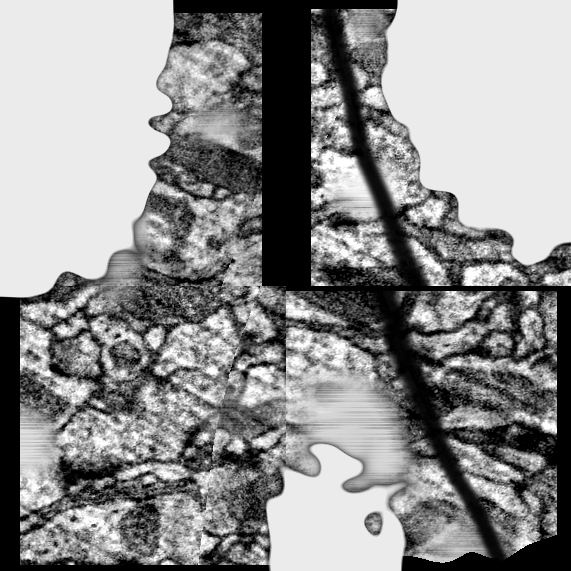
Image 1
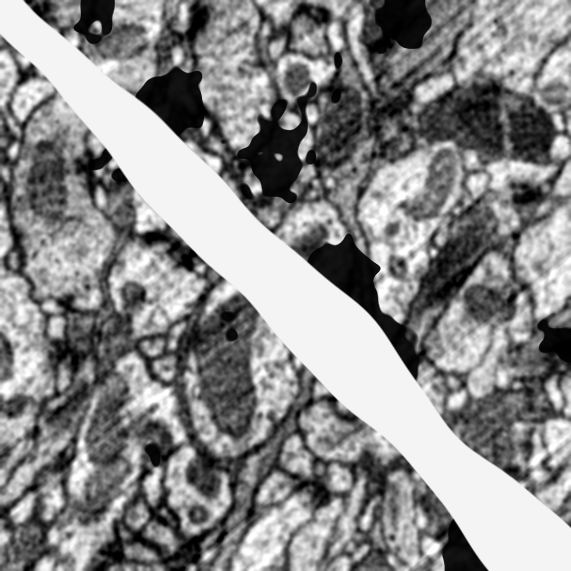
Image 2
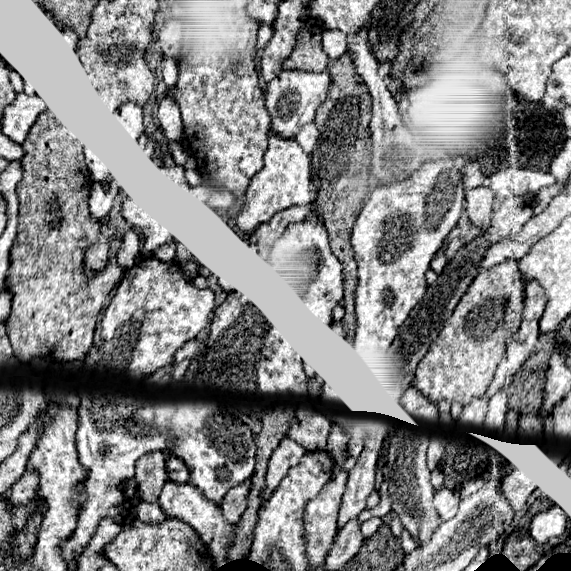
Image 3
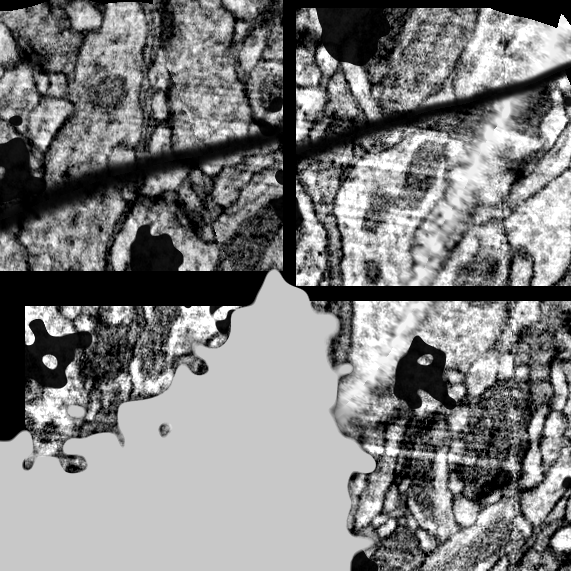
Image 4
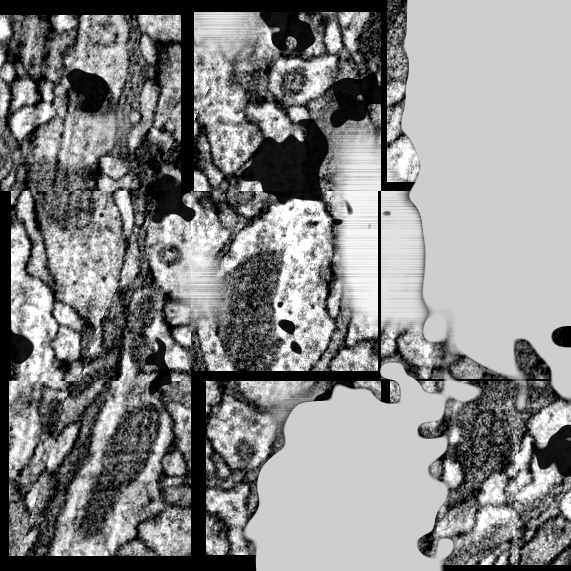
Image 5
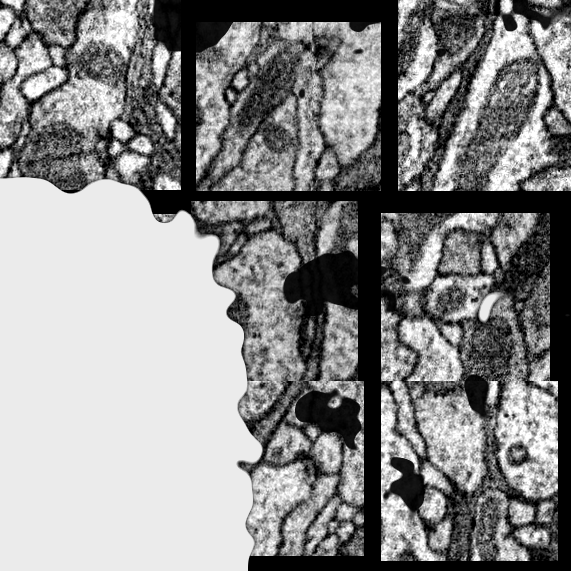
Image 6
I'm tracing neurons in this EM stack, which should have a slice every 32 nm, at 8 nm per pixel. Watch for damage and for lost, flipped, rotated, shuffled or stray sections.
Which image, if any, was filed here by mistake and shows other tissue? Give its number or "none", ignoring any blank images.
none

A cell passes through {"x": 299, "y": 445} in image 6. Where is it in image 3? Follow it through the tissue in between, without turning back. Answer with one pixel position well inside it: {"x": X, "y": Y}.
{"x": 289, "y": 452}

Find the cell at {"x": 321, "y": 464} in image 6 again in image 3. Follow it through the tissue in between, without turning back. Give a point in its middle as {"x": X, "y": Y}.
{"x": 357, "y": 433}

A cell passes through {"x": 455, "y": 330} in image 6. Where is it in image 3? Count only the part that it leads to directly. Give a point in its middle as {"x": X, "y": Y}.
{"x": 308, "y": 138}

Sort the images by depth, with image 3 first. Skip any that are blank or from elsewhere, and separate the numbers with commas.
3, 4, 2, 1, 5, 6

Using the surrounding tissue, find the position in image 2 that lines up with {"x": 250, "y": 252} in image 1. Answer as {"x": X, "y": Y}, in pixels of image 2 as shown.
{"x": 334, "y": 237}

